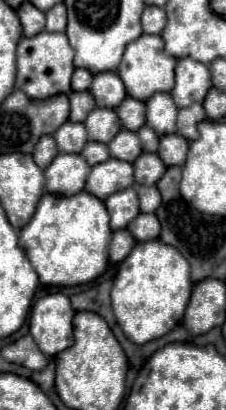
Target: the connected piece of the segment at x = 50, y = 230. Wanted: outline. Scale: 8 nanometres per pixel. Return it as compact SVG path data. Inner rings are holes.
M86 191L72 197L46 193L40 199L30 223L16 231L16 235L18 245L26 251L42 285L82 285L94 281L109 265L108 245L112 229L108 225L106 205Z

